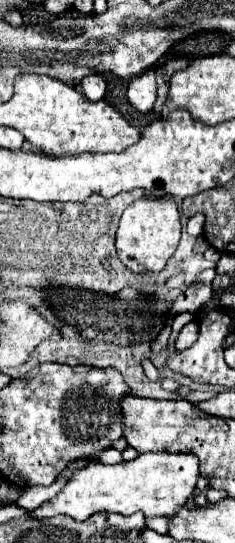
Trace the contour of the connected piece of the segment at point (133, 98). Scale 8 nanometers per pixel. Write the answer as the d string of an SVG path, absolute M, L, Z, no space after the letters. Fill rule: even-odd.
M147 70L135 78L129 80L127 84L127 102L137 108L139 112L151 112L155 104L155 94L157 94L157 84L155 84L155 72Z

